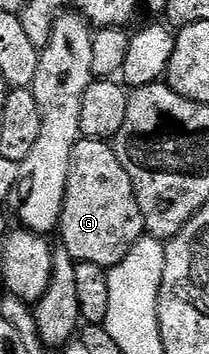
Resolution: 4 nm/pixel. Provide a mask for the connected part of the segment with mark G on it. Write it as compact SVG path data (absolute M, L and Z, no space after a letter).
M81 137L74 145L74 153L70 157L70 173L66 177L66 201L62 205L59 235L64 242L61 243L63 251L70 253L70 257L77 263L89 262L107 269L121 263L138 240L145 238L142 209L138 205L130 173L122 169L122 161L118 161L116 148L111 142Z

